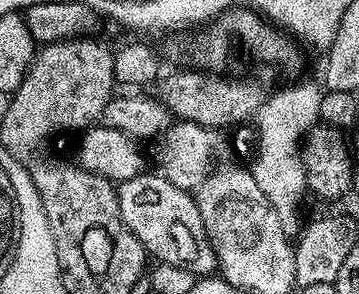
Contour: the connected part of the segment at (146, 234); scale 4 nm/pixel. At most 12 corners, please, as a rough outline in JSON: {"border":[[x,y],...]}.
{"border":[[158,173],[118,184],[152,260],[216,274],[195,196]]}

